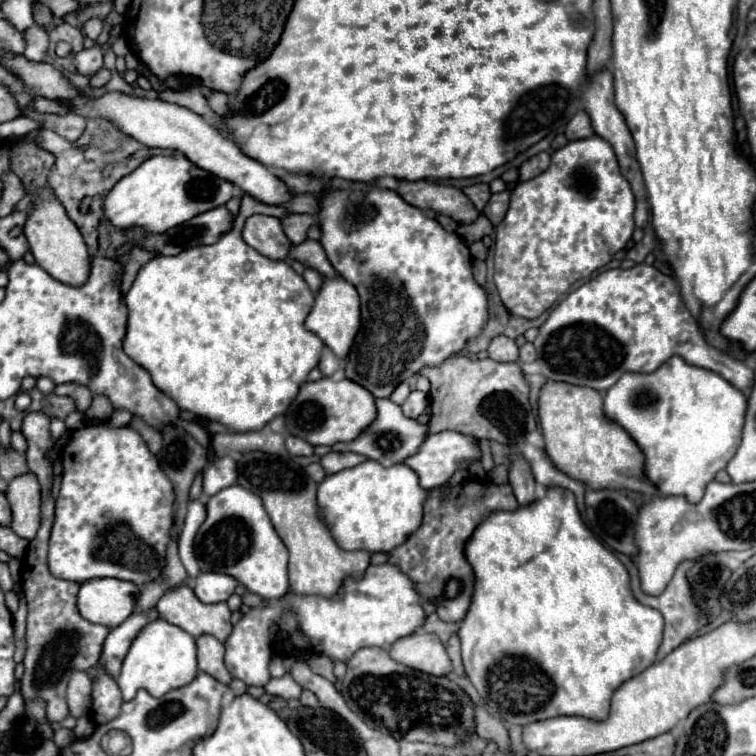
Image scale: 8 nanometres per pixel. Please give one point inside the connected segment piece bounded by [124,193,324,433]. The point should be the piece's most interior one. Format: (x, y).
(220, 328)

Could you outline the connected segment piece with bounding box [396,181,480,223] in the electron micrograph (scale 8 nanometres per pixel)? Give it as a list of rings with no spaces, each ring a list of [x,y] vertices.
[[[398,181],[398,189],[396,191],[398,191],[398,195],[406,203],[410,203],[410,205],[414,205],[418,209],[432,209],[436,213],[448,215],[448,217],[452,217],[458,223],[472,223],[480,215],[472,207],[472,201],[460,189],[450,187],[450,185],[436,185],[436,183],[428,183],[428,181],[414,181],[414,183],[410,183],[410,181]]]

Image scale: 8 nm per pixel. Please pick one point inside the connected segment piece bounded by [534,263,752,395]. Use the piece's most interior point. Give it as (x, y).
(632, 320)

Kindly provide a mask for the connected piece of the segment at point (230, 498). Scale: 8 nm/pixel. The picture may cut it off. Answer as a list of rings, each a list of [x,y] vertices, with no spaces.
[[[230,485],[222,489],[220,493],[208,497],[206,501],[206,521],[200,525],[196,539],[194,539],[194,553],[198,559],[200,571],[214,571],[214,573],[226,573],[234,577],[238,583],[242,583],[248,591],[264,597],[264,599],[276,599],[282,597],[288,591],[288,549],[284,547],[282,539],[276,535],[268,513],[264,511],[264,505],[260,503],[260,497],[240,485]]]

